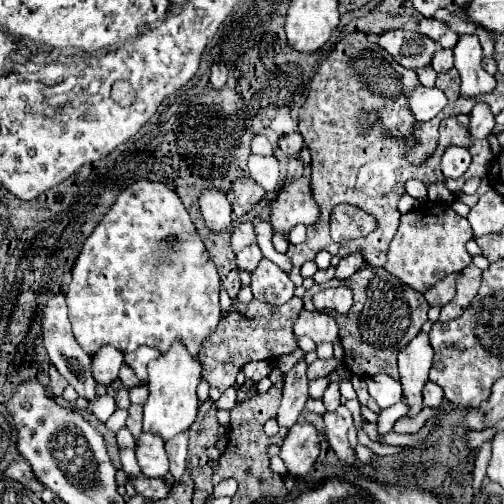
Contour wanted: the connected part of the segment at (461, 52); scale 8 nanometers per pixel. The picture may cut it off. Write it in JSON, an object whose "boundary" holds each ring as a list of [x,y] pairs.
{"boundary":[[[462,34],[454,46],[454,66],[462,78],[462,94],[472,98],[494,90],[494,76],[482,70],[482,46],[476,34]]]}

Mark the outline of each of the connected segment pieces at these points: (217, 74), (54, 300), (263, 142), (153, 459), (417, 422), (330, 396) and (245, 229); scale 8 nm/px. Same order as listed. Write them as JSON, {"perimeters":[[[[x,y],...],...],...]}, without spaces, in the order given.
{"perimeters":[[[[212,64],[210,66],[210,82],[214,88],[222,88],[226,84],[226,66],[224,64]]],[[[54,294],[48,298],[48,302],[40,308],[40,324],[42,324],[42,342],[44,348],[52,360],[52,364],[58,368],[58,372],[68,380],[68,384],[84,398],[94,402],[96,398],[96,382],[92,380],[92,370],[90,370],[90,356],[76,344],[76,338],[72,336],[70,320],[68,320],[68,306],[64,302],[64,294]]],[[[256,134],[256,136],[252,138],[250,148],[252,148],[252,152],[256,152],[256,154],[268,154],[268,152],[272,152],[272,144],[268,142],[268,138],[266,138],[264,134]]],[[[142,432],[136,438],[136,460],[144,476],[162,478],[168,472],[168,456],[164,452],[164,440],[158,434]]],[[[425,407],[416,418],[400,418],[394,425],[393,430],[401,434],[416,433],[428,419],[438,417],[439,415],[441,417],[445,415],[443,408]]],[[[332,382],[332,384],[326,388],[322,400],[324,400],[324,406],[326,406],[328,412],[334,412],[334,410],[340,406],[340,390],[338,390],[338,384],[336,384],[336,382]]],[[[242,222],[240,226],[234,226],[230,230],[230,248],[234,252],[240,252],[240,248],[254,244],[254,232],[252,232],[252,222]]]]}

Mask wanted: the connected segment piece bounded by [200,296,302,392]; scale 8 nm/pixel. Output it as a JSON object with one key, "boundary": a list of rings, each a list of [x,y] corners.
{"boundary":[[[290,298],[282,306],[272,306],[266,302],[240,302],[232,300],[232,306],[220,314],[220,324],[216,330],[202,342],[200,362],[204,364],[204,380],[218,388],[220,392],[228,390],[234,384],[240,368],[250,360],[268,360],[274,362],[284,354],[290,354],[298,348],[296,338],[292,336],[292,324],[302,310],[302,298]]]}

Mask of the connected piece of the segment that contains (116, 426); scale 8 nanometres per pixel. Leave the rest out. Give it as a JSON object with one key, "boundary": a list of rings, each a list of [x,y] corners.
{"boundary":[[[118,408],[118,410],[108,418],[106,428],[110,428],[112,432],[118,432],[120,428],[124,428],[124,426],[126,426],[126,418],[128,418],[126,410],[120,410],[120,408]]]}

